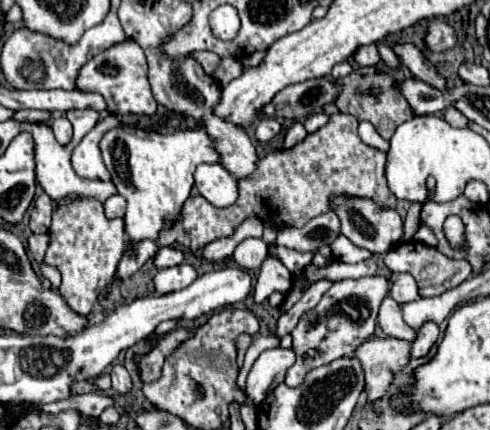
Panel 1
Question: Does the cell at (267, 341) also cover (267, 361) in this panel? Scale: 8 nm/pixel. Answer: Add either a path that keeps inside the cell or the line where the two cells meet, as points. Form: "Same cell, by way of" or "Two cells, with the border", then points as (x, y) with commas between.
Two cells, with the border (245, 389), (248, 372), (258, 359), (258, 356), (264, 350), (279, 347)

